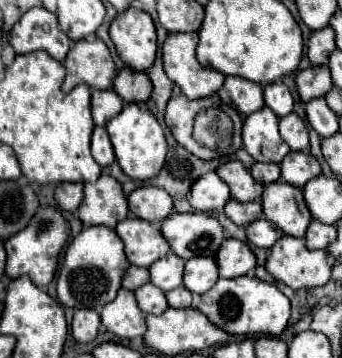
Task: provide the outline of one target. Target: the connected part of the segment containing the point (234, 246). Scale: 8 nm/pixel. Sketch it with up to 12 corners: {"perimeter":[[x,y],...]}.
{"perimeter":[[233,238],[215,254],[219,278],[249,274],[257,264],[251,248]]}

